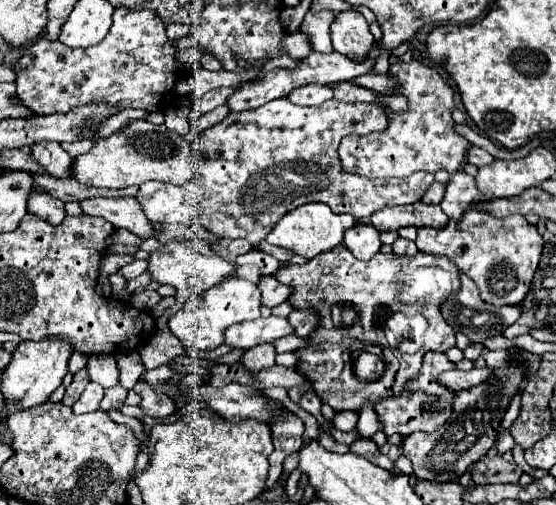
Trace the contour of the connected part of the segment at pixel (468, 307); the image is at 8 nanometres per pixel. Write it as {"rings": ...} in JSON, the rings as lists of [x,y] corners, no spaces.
{"rings":[[[460,274],[460,290],[450,294],[446,298],[446,302],[442,302],[444,320],[454,328],[454,332],[466,334],[472,342],[480,342],[486,336],[502,334],[504,328],[508,328],[510,324],[514,324],[520,318],[520,314],[522,314],[520,306],[490,306],[490,304],[484,304],[480,294],[478,294],[478,288],[474,286],[474,282],[466,274]]]}

